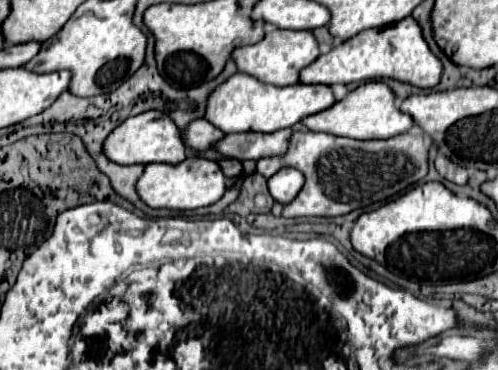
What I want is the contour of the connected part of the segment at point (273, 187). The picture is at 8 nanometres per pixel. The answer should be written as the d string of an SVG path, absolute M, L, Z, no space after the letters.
M280 169L276 175L268 179L268 191L274 197L274 201L288 205L304 185L304 177L300 177L300 171L296 169Z

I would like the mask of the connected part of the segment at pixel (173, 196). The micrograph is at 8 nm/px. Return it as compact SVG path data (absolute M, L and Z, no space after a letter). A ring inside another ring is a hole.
M192 157L178 165L164 165L164 163L148 163L136 181L138 197L152 209L198 209L216 203L226 191L226 177L216 161Z

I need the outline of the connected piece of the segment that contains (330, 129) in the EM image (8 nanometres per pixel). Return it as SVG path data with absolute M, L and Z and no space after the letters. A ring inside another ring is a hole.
M380 81L362 83L360 87L350 91L344 99L336 101L332 107L328 107L328 109L316 113L316 115L308 115L306 119L302 119L302 123L310 131L322 131L322 133L330 133L330 135L364 139L364 141L366 139L394 137L398 133L408 131L414 125L412 117L400 113L400 109L394 105L392 89L388 85L384 85L384 83L380 83Z

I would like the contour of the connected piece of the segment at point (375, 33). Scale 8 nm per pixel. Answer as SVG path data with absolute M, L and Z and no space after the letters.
M406 17L394 25L382 29L360 31L358 35L346 39L342 45L334 47L330 53L320 55L308 67L300 71L300 83L360 83L368 79L396 79L422 89L430 89L440 81L442 63L428 49L418 23Z

